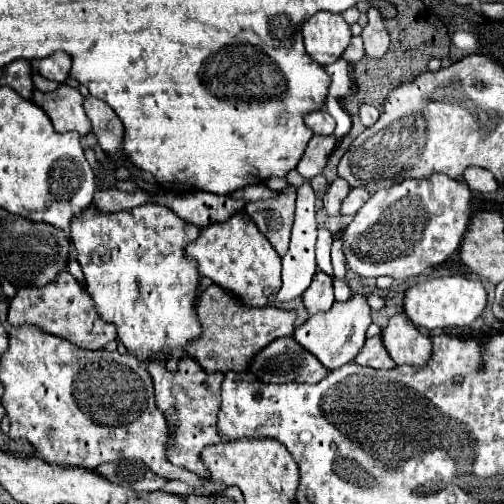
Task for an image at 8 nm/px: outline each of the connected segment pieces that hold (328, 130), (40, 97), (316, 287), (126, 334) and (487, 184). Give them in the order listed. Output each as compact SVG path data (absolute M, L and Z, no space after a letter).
M314 111L306 115L306 125L316 133L316 135L332 135L334 133L334 119L330 117L328 111Z
M62 85L54 93L40 93L34 91L32 97L34 103L38 103L46 115L52 117L52 125L56 131L78 131L80 135L86 135L92 131L90 119L84 113L84 97L78 89L70 85Z
M320 271L314 275L310 287L306 289L306 293L302 295L304 307L308 309L308 313L322 313L328 311L334 303L334 287L332 287L332 279L328 275L322 275Z
M90 203L90 207L86 207L78 217L74 217L70 221L70 241L72 241L74 249L76 249L76 259L78 259L78 263L82 267L82 271L84 271L84 277L86 277L86 291L94 299L96 309L102 315L102 319L106 319L106 321L110 321L110 323L116 325L120 341L138 359L148 359L148 357L154 357L154 355L162 355L164 353L164 355L168 355L170 369L176 369L178 367L178 357L184 357L186 355L186 351L184 351L186 343L192 337L198 337L200 331L202 331L200 329L200 323L196 319L196 309L194 309L196 297L198 297L198 279L200 279L200 275L198 275L198 269L196 269L196 261L192 257L186 257L186 251L184 251L188 243L192 243L192 241L198 239L198 235L200 235L200 227L196 227L192 223L186 225L186 221L182 221L176 213L172 213L170 209L166 209L162 205L154 205L154 203L142 205L142 207L134 207L134 209L128 209L128 211L120 211L120 213L102 213L100 209L96 209L94 203Z
M468 167L462 173L462 179L466 181L466 185L470 189L480 191L480 193L488 193L488 191L496 191L498 189L498 183L492 177L492 173L486 171L486 169L480 169L480 167Z

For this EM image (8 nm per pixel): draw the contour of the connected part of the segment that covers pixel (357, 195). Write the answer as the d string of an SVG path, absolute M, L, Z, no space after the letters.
M352 189L346 197L346 203L342 203L342 215L356 215L366 199L370 199L370 193L366 193L366 189Z

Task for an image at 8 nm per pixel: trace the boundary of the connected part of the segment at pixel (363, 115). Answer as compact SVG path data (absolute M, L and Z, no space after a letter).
M362 105L360 107L360 119L362 119L364 127L374 125L378 121L378 117L380 117L380 111L376 107L372 107L372 105Z

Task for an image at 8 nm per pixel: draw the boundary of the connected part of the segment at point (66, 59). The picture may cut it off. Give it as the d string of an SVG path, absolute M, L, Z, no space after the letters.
M56 51L56 53L52 53L52 55L44 57L44 59L32 61L30 65L32 65L32 71L40 73L44 79L64 83L68 79L72 57L68 53L64 53L64 51Z

